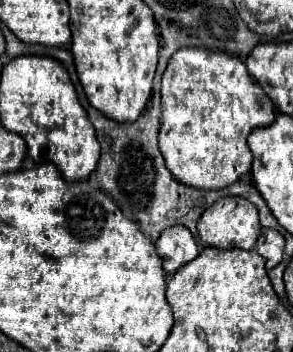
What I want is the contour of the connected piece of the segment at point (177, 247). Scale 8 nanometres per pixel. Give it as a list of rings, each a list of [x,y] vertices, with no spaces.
[[[170,226],[160,234],[156,242],[156,252],[162,260],[162,268],[166,270],[166,274],[174,274],[174,270],[198,256],[198,244],[188,228]]]

